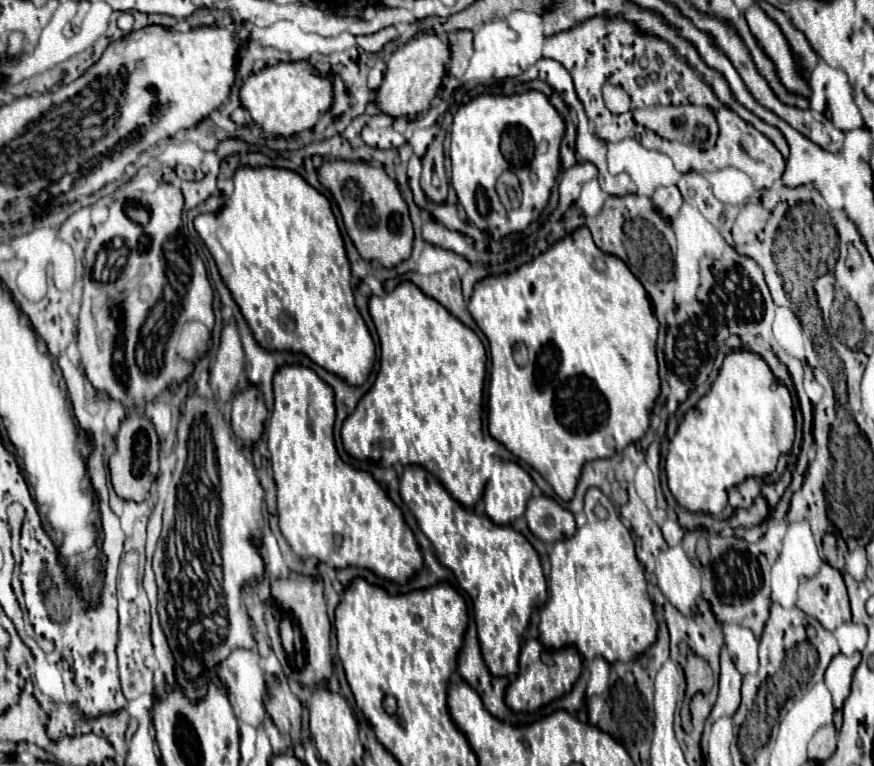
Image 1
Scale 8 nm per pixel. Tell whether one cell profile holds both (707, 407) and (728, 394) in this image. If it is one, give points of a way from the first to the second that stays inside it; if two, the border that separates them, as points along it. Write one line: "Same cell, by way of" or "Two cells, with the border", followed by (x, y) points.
Same cell, by way of (721, 416)

